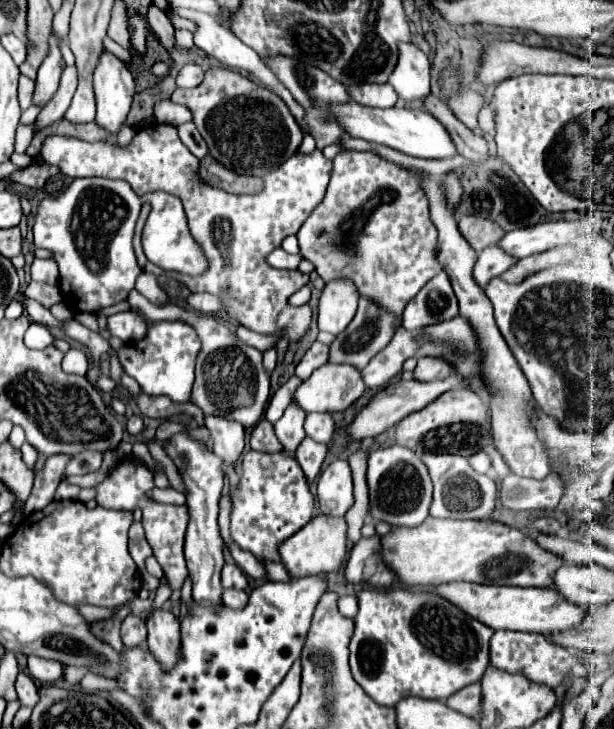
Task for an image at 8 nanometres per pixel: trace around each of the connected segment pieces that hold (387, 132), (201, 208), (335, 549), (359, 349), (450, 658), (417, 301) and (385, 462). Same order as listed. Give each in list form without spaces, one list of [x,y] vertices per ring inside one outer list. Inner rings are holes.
[[[355,102],[335,106],[333,108],[339,124],[343,124],[345,132],[353,138],[363,138],[369,142],[377,142],[383,146],[389,146],[393,150],[399,150],[407,156],[415,158],[427,158],[427,160],[441,160],[441,158],[451,158],[457,156],[457,146],[447,132],[447,128],[427,110],[413,110],[413,108],[387,108],[387,110],[377,110],[377,108],[367,108]]]
[[[153,124],[139,130],[129,146],[103,142],[91,144],[69,136],[49,136],[43,144],[41,158],[71,178],[121,178],[131,184],[137,196],[145,196],[155,190],[177,196],[185,208],[191,236],[195,236],[197,244],[203,248],[209,268],[199,276],[183,276],[179,272],[165,272],[143,256],[142,232],[151,210],[150,205],[145,203],[132,242],[141,270],[157,277],[163,274],[173,276],[185,282],[191,292],[217,294],[229,306],[229,316],[237,318],[239,324],[257,334],[273,334],[285,328],[287,338],[297,340],[307,332],[311,324],[311,308],[291,308],[287,298],[305,286],[309,276],[297,269],[271,268],[265,258],[269,252],[281,246],[283,238],[297,234],[311,210],[323,200],[331,176],[331,160],[327,160],[321,150],[315,150],[307,156],[297,152],[277,170],[265,172],[262,176],[265,179],[263,190],[251,196],[225,194],[219,188],[203,184],[198,176],[199,160],[181,142],[177,128],[168,124]]]
[[[315,516],[311,518],[295,536],[287,538],[279,546],[281,562],[287,566],[291,576],[315,576],[315,574],[325,574],[329,576],[331,572],[337,572],[345,558],[347,558],[347,522],[345,518],[335,518],[335,516]]]
[[[361,298],[359,300],[359,310],[357,310],[355,318],[351,320],[351,324],[331,342],[329,362],[349,364],[349,366],[361,370],[379,350],[383,350],[383,346],[389,344],[389,340],[393,338],[393,332],[395,332],[395,320],[391,318],[391,314],[387,314],[377,304],[371,304],[371,300]]]
[[[361,588],[357,592],[359,612],[355,616],[355,632],[351,636],[351,674],[355,682],[381,706],[395,706],[405,696],[419,696],[429,700],[447,700],[453,692],[479,682],[489,666],[489,640],[493,630],[479,620],[443,600],[433,588],[409,590],[375,590]]]
[[[439,272],[431,278],[425,288],[405,306],[403,310],[403,328],[417,330],[431,324],[451,320],[459,314],[457,298],[453,294],[451,282],[445,272]]]
[[[395,444],[373,450],[369,454],[367,484],[369,484],[371,516],[375,520],[387,522],[391,526],[419,526],[429,516],[431,490],[433,490],[431,478],[421,458],[415,456],[415,452],[411,452],[409,448]]]

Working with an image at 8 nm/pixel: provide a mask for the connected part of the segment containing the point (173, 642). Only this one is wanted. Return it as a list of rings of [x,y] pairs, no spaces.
[[[151,608],[147,614],[149,650],[165,666],[171,668],[179,658],[179,620],[169,610]]]

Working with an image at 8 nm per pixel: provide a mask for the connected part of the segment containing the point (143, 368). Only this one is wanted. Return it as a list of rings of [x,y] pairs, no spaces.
[[[147,322],[147,334],[137,342],[127,342],[117,350],[123,370],[133,376],[149,396],[167,396],[175,404],[191,402],[193,370],[201,350],[201,340],[185,322]]]

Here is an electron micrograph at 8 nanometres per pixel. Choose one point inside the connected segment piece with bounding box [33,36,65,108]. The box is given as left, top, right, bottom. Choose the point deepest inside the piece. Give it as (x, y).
(47, 82)

